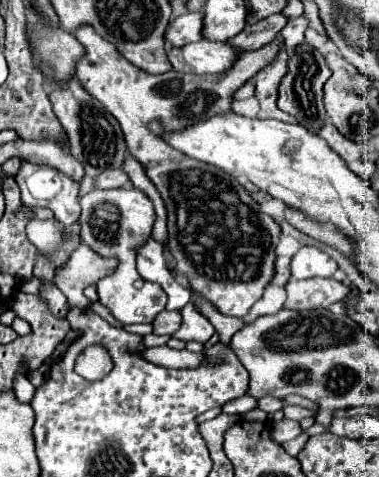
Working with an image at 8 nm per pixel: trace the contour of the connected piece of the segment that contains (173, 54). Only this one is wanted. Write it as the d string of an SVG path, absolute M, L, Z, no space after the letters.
M202 39L184 47L174 47L168 53L168 59L176 71L216 75L228 71L240 55L242 51L228 41Z

